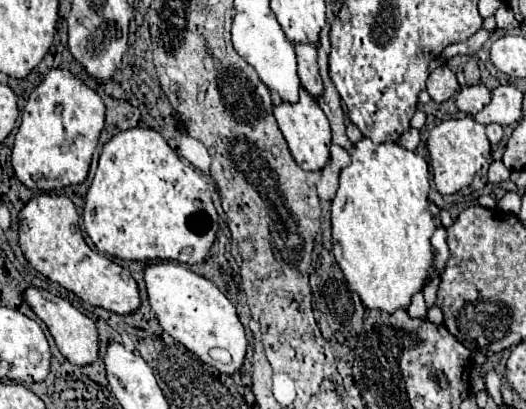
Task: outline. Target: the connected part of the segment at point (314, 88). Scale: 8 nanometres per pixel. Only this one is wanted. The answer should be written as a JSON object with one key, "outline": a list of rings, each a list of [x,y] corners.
{"outline":[[[306,43],[306,45],[294,45],[296,49],[296,57],[298,57],[298,77],[304,85],[304,89],[314,95],[314,97],[320,97],[322,91],[324,91],[324,85],[322,85],[322,79],[320,79],[320,73],[318,73],[318,63],[316,63],[316,47]]]}

